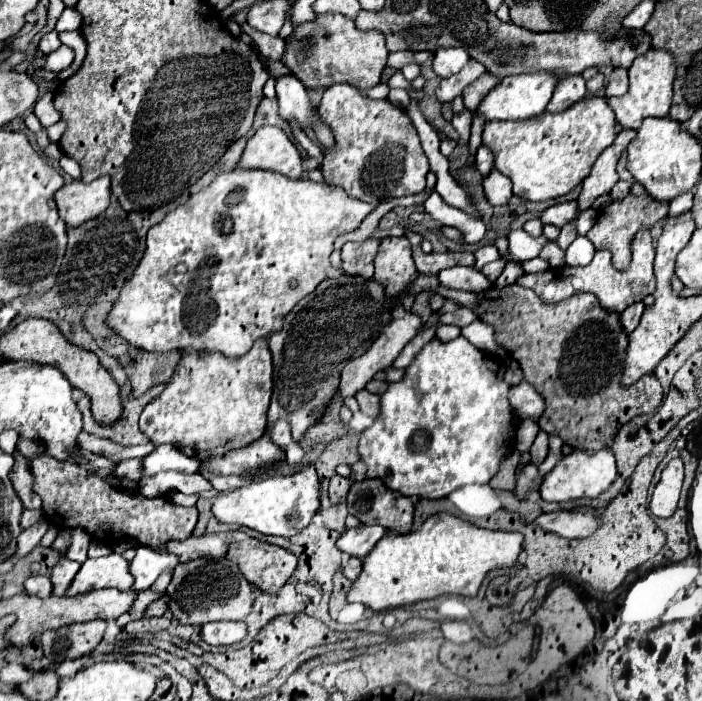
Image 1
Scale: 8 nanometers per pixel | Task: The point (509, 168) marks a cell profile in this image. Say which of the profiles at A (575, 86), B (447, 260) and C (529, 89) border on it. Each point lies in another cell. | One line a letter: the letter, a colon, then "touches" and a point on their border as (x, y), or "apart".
A: touches (567, 108)
B: apart
C: touches (515, 120)

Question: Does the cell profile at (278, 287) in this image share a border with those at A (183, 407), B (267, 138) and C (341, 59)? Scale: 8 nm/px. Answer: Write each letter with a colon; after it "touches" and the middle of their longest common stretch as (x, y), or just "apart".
A: touches (224, 356)
B: touches (271, 170)
C: apart

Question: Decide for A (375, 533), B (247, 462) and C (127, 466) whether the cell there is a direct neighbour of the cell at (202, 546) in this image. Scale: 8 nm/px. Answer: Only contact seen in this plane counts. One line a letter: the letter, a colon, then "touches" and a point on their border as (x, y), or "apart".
A: apart
B: apart
C: apart

